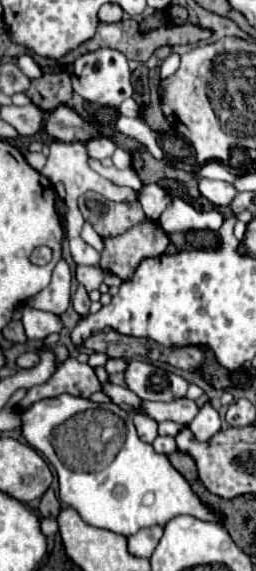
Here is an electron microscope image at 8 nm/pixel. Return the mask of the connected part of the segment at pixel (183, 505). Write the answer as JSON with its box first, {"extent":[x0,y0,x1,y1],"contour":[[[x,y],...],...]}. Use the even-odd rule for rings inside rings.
{"extent":[20,394,222,536],"contour":[[[62,394],[32,404],[28,410],[22,410],[20,416],[22,434],[28,444],[40,450],[58,472],[60,500],[72,506],[90,526],[106,528],[122,536],[132,536],[144,526],[164,526],[180,514],[190,514],[206,522],[222,520],[220,512],[214,512],[198,498],[188,480],[170,464],[168,456],[156,454],[150,444],[138,438],[132,416],[118,406],[94,404],[86,398]],[[58,424],[68,424],[70,428],[70,440],[66,436],[66,444],[60,448],[64,452],[58,452],[58,448],[50,442],[50,436]]]}

